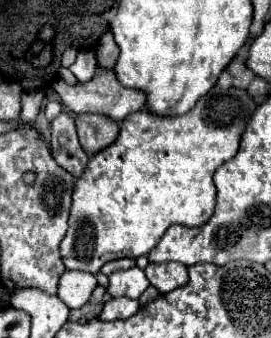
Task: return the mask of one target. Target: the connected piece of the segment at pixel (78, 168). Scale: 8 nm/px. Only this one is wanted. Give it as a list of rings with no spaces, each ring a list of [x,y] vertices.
[[[61,113],[51,123],[51,153],[59,167],[69,171],[75,179],[85,171],[85,165],[89,161],[87,153],[79,147],[75,121],[69,113]]]

